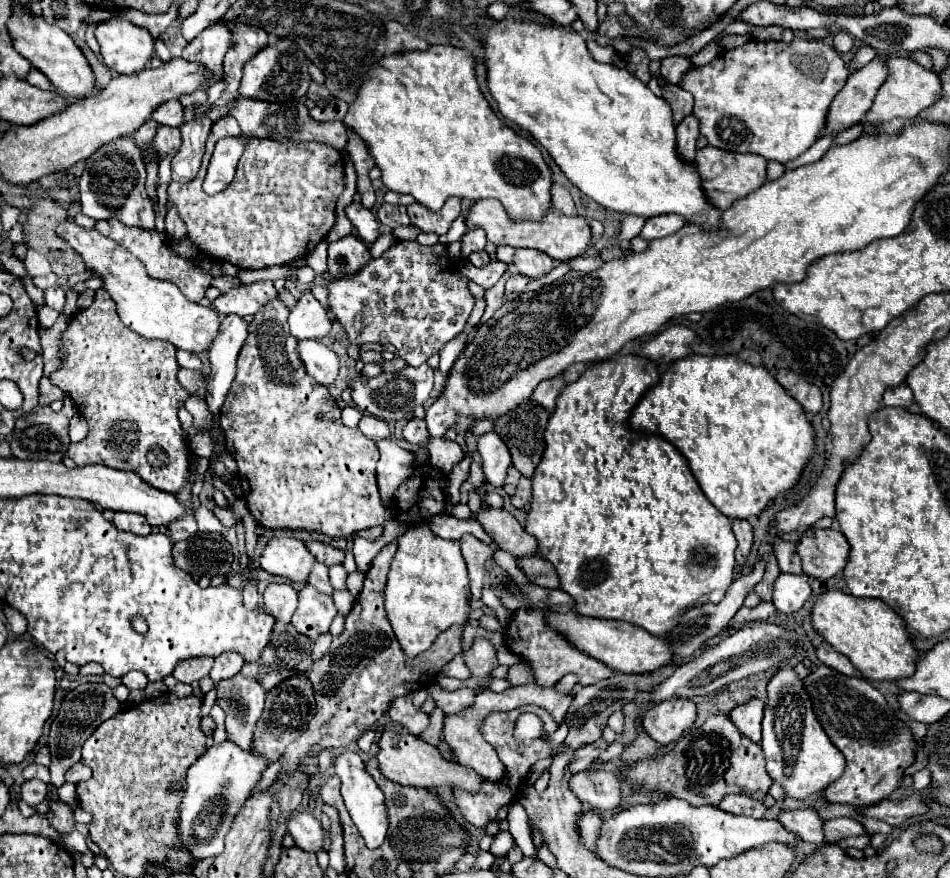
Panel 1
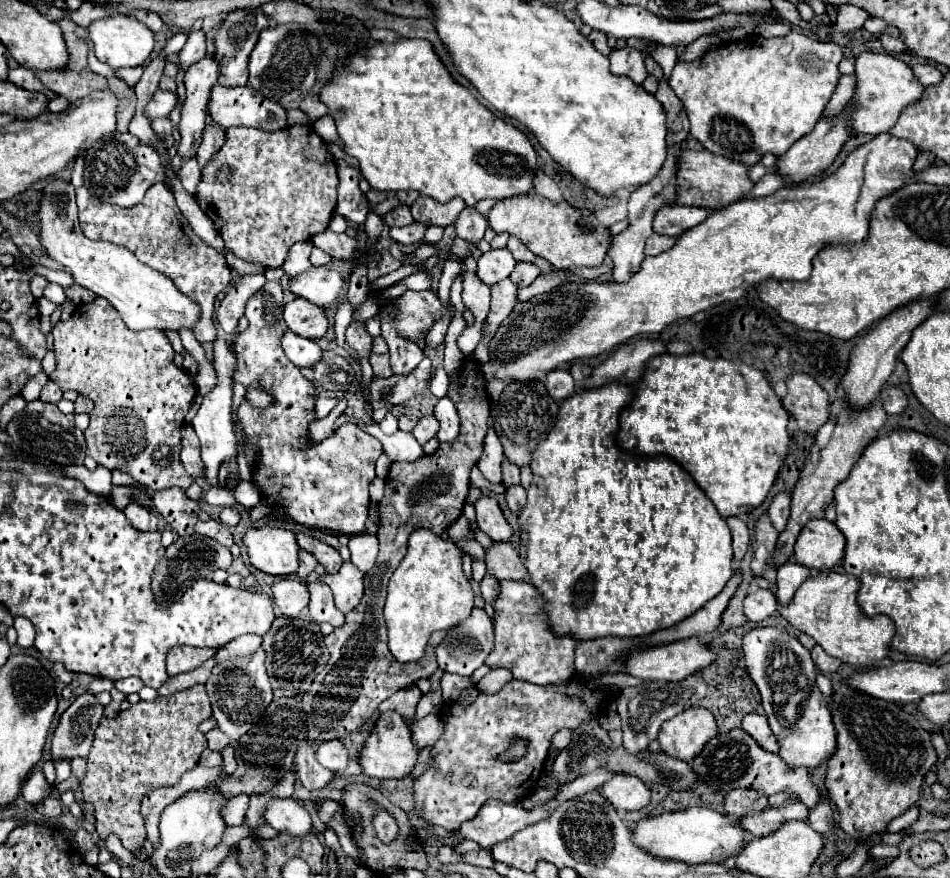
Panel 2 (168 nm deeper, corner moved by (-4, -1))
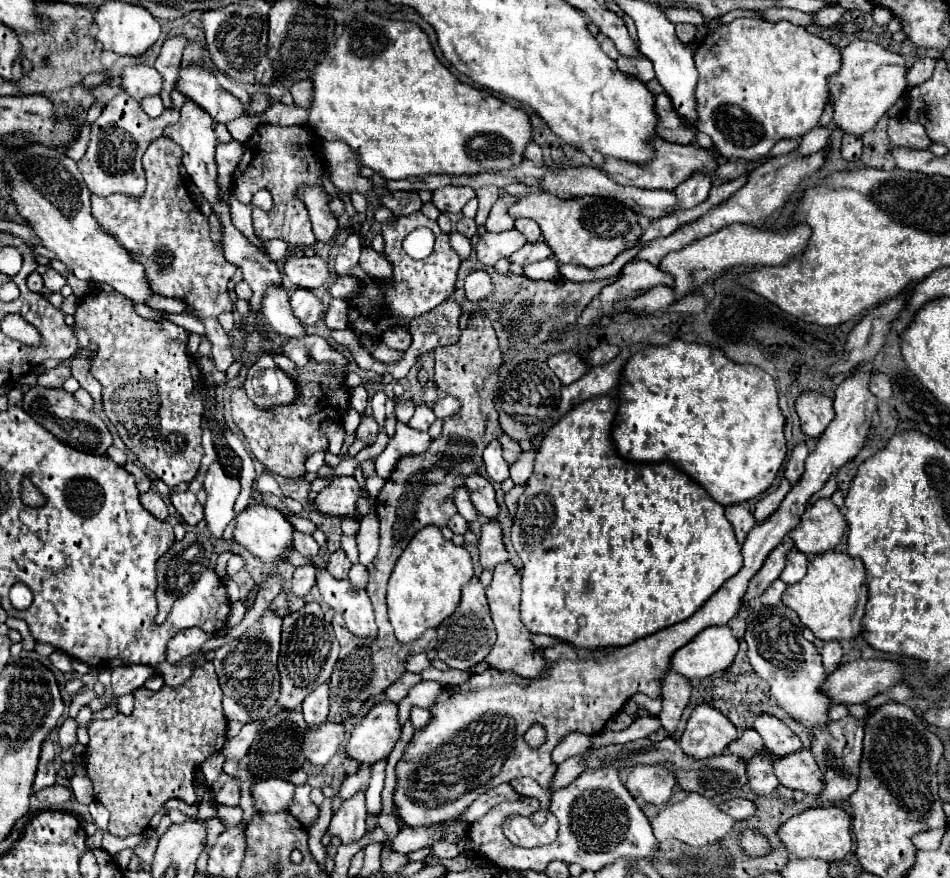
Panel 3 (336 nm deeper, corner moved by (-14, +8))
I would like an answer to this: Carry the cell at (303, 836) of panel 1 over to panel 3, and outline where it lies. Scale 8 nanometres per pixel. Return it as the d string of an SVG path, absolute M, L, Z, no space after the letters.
M258 780L250 786L254 808L258 812L284 812L294 794L294 786L286 780Z

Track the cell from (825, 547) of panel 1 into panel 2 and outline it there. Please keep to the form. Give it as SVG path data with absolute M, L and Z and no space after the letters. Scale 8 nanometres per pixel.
M812 519L806 523L794 545L794 561L808 569L828 571L844 559L846 539L834 523Z

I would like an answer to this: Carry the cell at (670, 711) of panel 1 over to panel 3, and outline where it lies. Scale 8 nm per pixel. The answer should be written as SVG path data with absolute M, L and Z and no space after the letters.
M700 704L694 708L678 744L694 760L704 760L722 754L736 736L738 730L726 716L708 704Z

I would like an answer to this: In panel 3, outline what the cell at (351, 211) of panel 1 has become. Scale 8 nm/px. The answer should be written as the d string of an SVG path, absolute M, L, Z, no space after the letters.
M324 140L322 144L324 144L324 160L328 160L330 180L338 190L360 192L360 194L372 190L372 184L358 174L360 162L344 142Z

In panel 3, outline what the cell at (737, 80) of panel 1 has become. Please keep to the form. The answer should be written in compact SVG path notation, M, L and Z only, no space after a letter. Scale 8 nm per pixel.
M736 18L734 22L730 22L730 24L726 24L726 26L718 26L716 30L710 30L710 32L706 34L706 38L700 42L700 46L694 50L694 64L696 64L696 70L698 70L698 74L700 74L700 78L698 78L698 88L696 88L698 116L700 116L700 118L698 118L698 128L700 128L700 132L704 132L704 134L708 134L708 136L712 138L716 150L718 150L722 156L726 156L728 160L748 160L748 162L758 160L758 162L760 162L760 160L764 160L764 158L770 154L772 146L774 146L778 140L804 136L806 132L810 132L810 130L816 126L818 118L820 118L822 112L824 112L826 100L828 100L828 76L832 76L832 74L838 72L840 60L842 60L840 48L836 48L836 46L828 44L826 40L810 34L806 28L796 26L796 24L790 24L790 22L786 22L786 20L772 24L772 22L764 22L764 20L758 20L758 18Z

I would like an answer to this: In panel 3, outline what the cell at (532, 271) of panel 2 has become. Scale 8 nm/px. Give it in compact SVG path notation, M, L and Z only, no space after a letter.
M538 240L536 244L524 244L524 248L520 248L520 252L514 252L514 256L510 258L512 262L520 264L520 266L526 266L526 264L532 264L532 262L538 262L538 260L544 260L552 256L552 250L548 248L548 244L544 240Z

